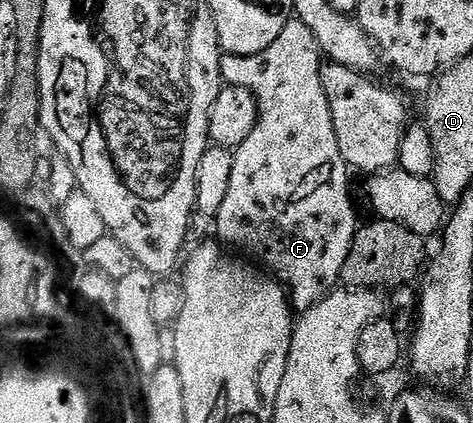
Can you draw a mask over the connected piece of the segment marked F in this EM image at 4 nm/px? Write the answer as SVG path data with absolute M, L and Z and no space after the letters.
M290 20L283 32L279 32L279 40L275 40L271 48L263 48L263 52L251 56L222 53L221 56L222 83L250 90L257 101L257 123L251 128L251 136L233 151L231 182L215 219L217 234L226 247L246 250L251 257L258 258L287 291L292 309L297 312L318 306L338 289L343 264L359 229L357 214L349 199L351 170L339 152L331 104L327 104L327 92L323 92L322 65L319 44L315 36L311 36L311 28L300 20Z

